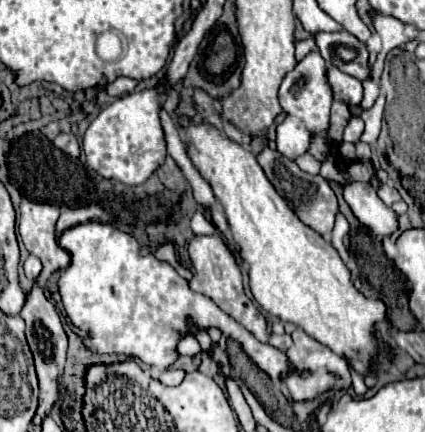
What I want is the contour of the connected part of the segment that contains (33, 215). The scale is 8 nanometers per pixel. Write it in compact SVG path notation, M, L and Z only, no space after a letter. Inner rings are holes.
M22 197L18 231L26 249L32 255L36 255L44 265L44 271L38 277L38 281L46 281L54 271L70 265L70 255L66 253L66 249L58 245L56 239L58 217L60 217L58 205L36 203Z

